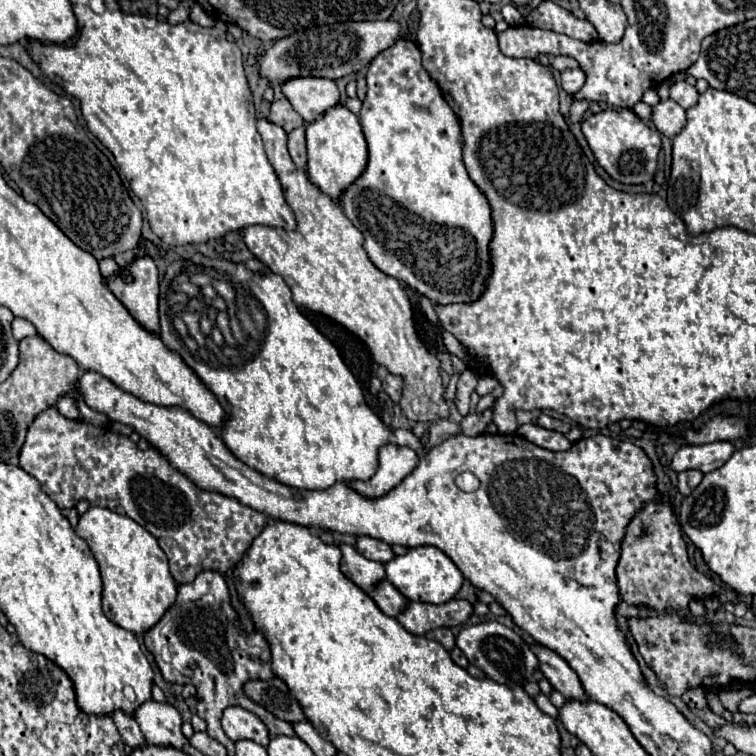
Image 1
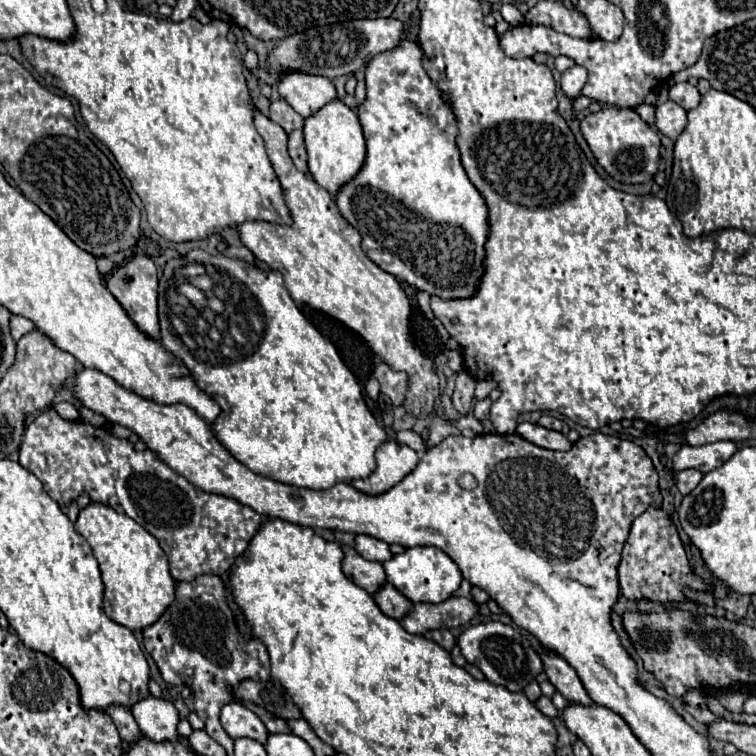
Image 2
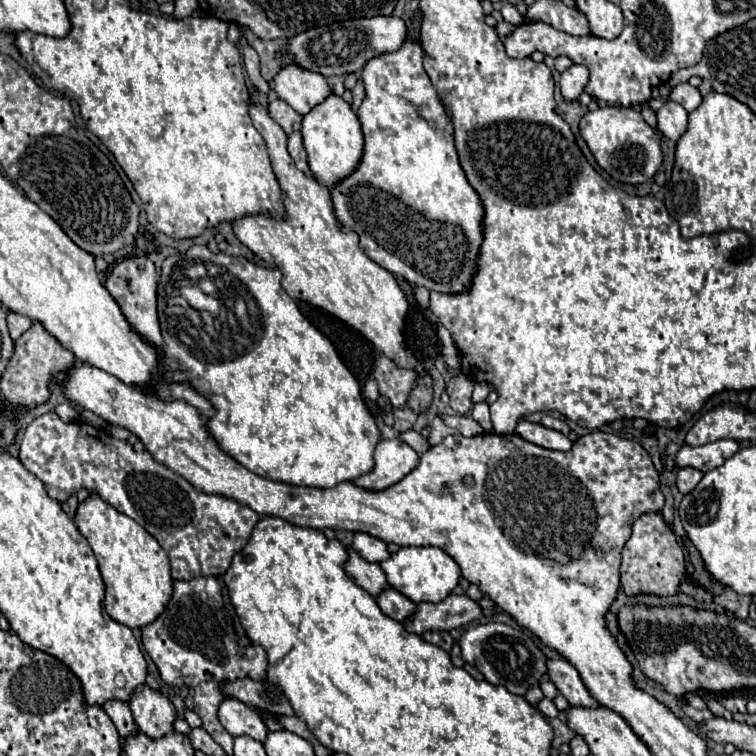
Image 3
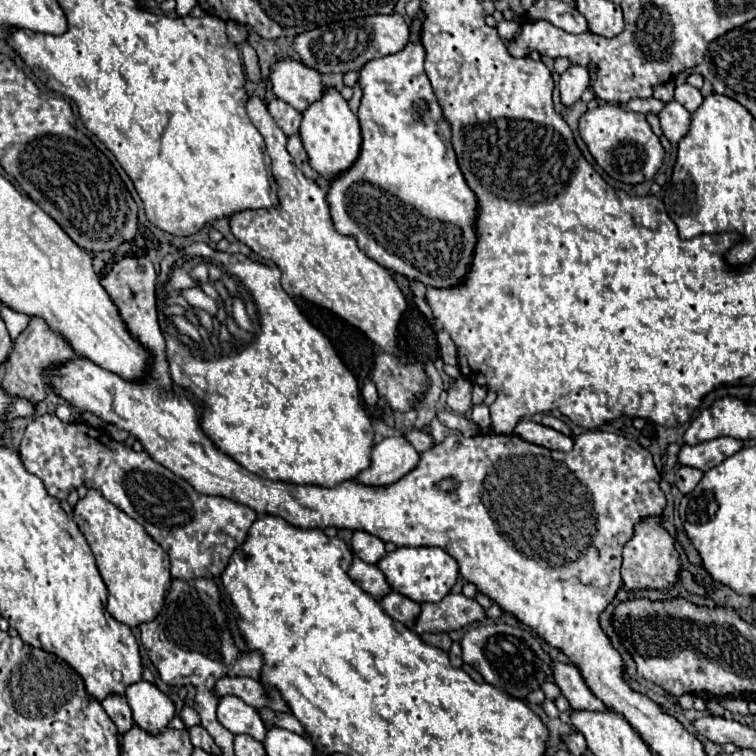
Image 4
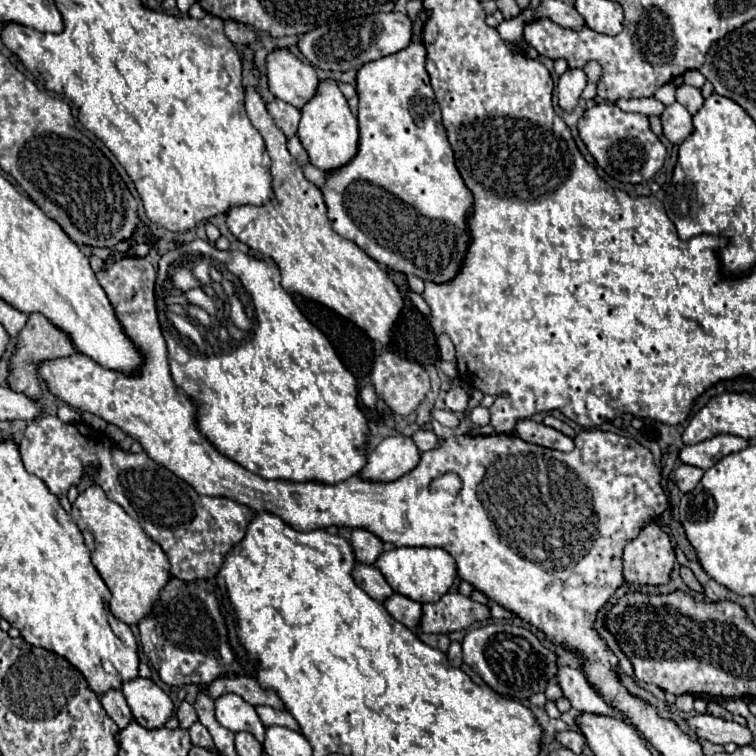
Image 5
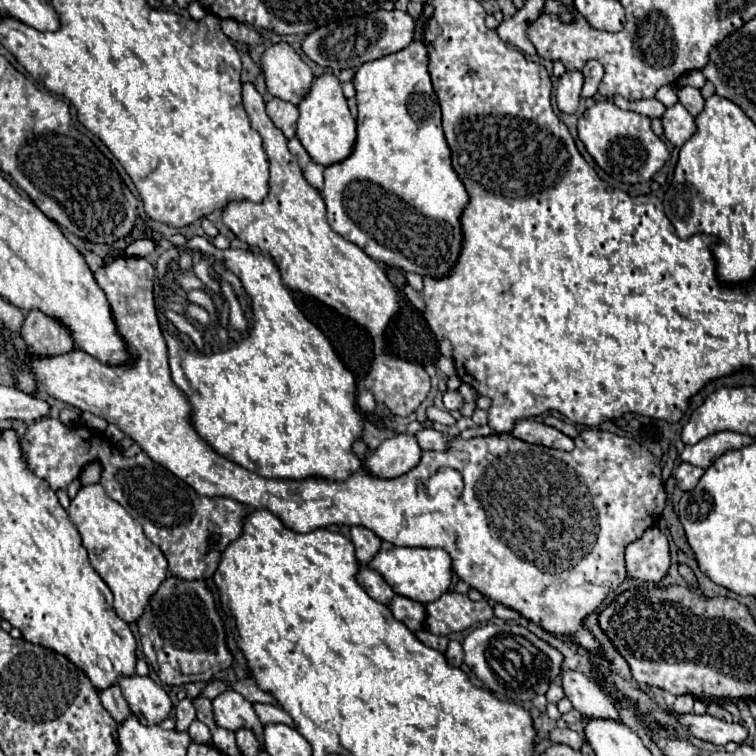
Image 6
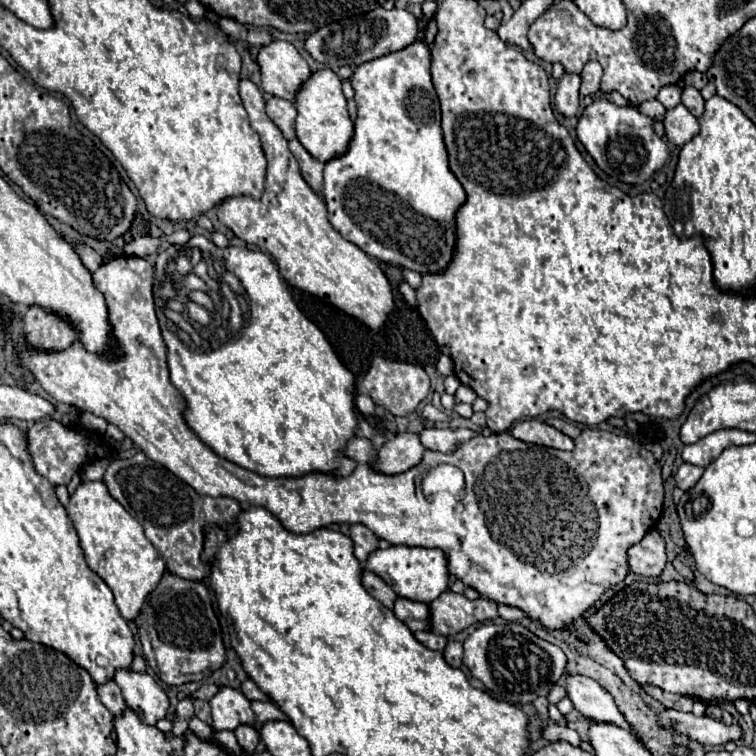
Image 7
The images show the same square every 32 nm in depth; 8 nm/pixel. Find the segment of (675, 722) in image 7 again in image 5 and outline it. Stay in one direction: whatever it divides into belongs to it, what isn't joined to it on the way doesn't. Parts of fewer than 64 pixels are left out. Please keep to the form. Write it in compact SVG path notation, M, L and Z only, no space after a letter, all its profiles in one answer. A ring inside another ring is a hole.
M702 714L690 718L688 724L700 738L706 738L714 744L728 744L728 742L734 742L736 746L754 744L754 734L748 730L748 726L740 726L738 722L728 722L724 718Z

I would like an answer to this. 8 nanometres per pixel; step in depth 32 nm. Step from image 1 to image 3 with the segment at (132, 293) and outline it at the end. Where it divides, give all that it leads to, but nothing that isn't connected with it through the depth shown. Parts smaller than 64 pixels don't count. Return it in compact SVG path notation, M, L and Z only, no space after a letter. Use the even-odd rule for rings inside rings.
M148 256L126 258L126 260L122 260L122 262L118 262L118 264L112 266L110 276L106 278L104 286L114 296L114 300L122 308L124 316L128 318L128 322L136 328L136 332L140 332L140 336L144 336L144 340L148 340L148 342L156 344L158 348L162 348L162 336L160 336L158 314L156 314L158 274L156 274L154 262Z

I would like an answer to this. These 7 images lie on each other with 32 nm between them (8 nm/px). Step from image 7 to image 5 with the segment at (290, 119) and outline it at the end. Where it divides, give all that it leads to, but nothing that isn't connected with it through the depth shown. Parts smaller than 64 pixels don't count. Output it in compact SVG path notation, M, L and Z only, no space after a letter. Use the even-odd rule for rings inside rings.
M272 100L266 104L270 116L274 118L276 126L286 134L286 138L294 136L298 132L298 124L300 124L300 110L296 110L294 106L282 102L282 100Z

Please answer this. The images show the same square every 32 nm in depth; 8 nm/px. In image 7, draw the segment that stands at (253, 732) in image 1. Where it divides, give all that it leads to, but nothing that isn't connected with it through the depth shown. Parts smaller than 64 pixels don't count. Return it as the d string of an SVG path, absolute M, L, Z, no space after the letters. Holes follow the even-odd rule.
M224 686L212 700L212 728L214 730L236 730L242 724L248 724L260 730L256 714L252 712L250 700L242 692Z

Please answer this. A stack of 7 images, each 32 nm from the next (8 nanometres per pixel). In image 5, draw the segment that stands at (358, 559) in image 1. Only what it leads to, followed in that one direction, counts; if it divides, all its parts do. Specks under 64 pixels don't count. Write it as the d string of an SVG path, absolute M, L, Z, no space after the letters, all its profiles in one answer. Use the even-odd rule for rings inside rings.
M356 562L354 570L352 570L352 578L356 580L356 584L360 584L360 588L364 592L368 592L378 602L384 602L392 594L392 588L384 580L382 572L370 564Z

